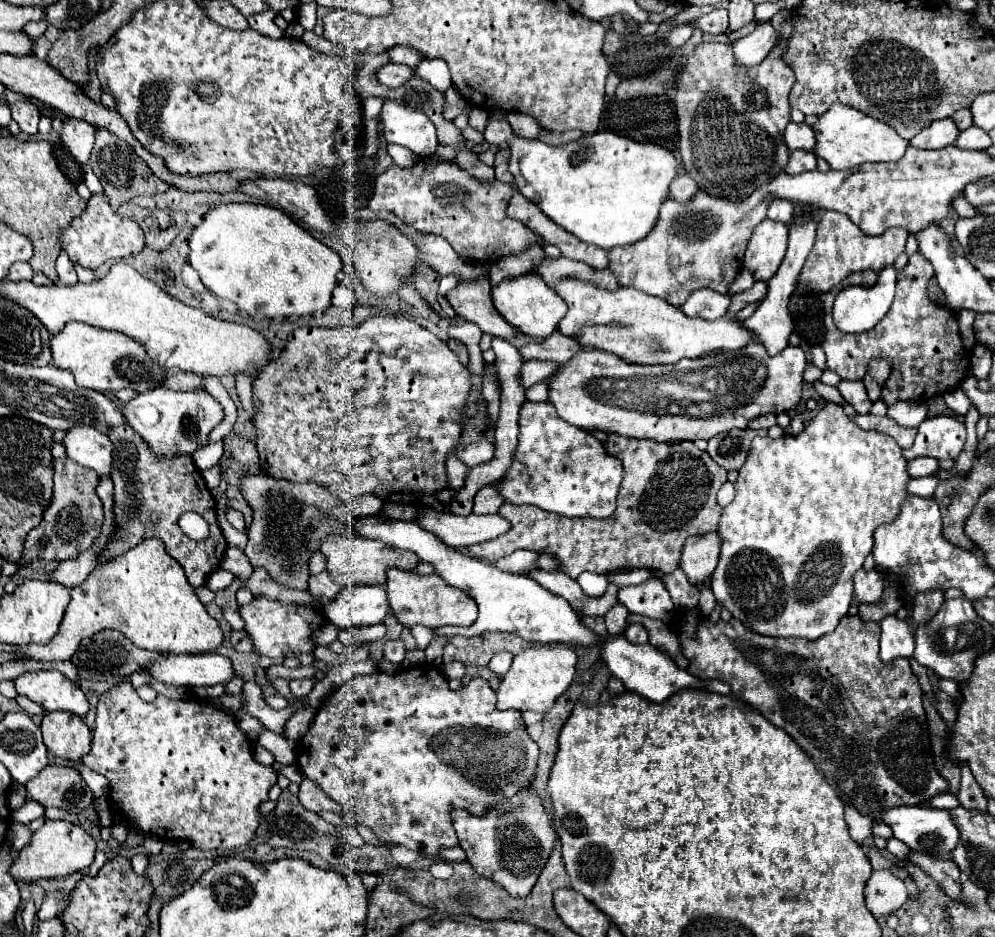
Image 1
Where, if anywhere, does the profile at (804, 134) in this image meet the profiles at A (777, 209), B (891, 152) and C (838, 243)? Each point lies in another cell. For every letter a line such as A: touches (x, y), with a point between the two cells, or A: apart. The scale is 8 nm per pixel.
A: apart
B: touches (815, 138)
C: apart

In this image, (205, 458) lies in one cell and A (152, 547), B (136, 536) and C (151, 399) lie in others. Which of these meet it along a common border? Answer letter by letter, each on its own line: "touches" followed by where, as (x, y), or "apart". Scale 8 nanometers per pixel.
A: apart
B: touches (195, 464)
C: touches (198, 449)

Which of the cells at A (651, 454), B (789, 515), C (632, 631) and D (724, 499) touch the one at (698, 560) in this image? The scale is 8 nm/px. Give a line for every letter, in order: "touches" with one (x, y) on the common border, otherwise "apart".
A: touches (686, 539)
B: touches (718, 555)
C: apart
D: apart

